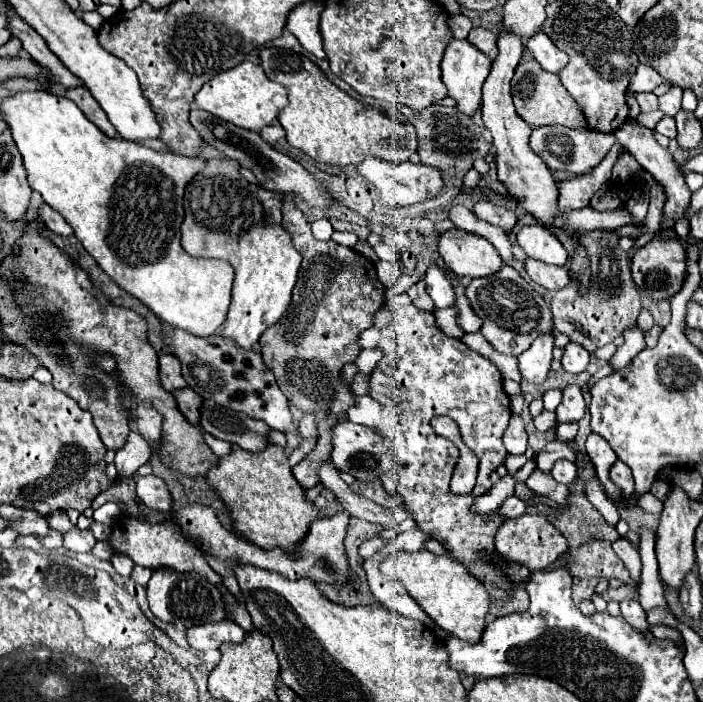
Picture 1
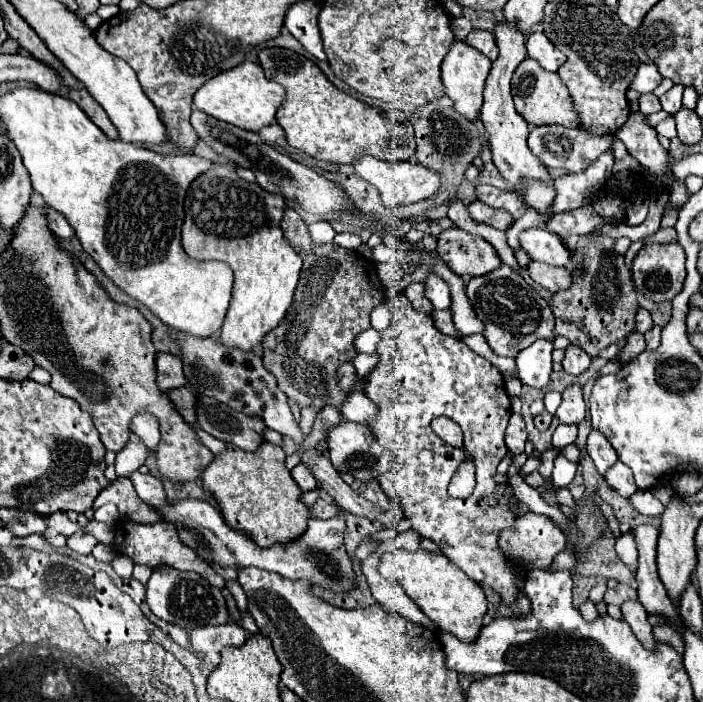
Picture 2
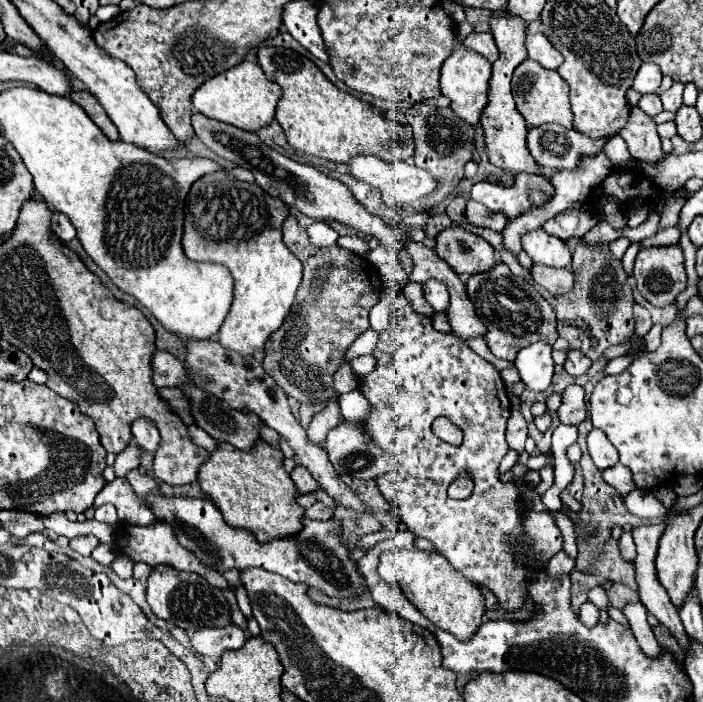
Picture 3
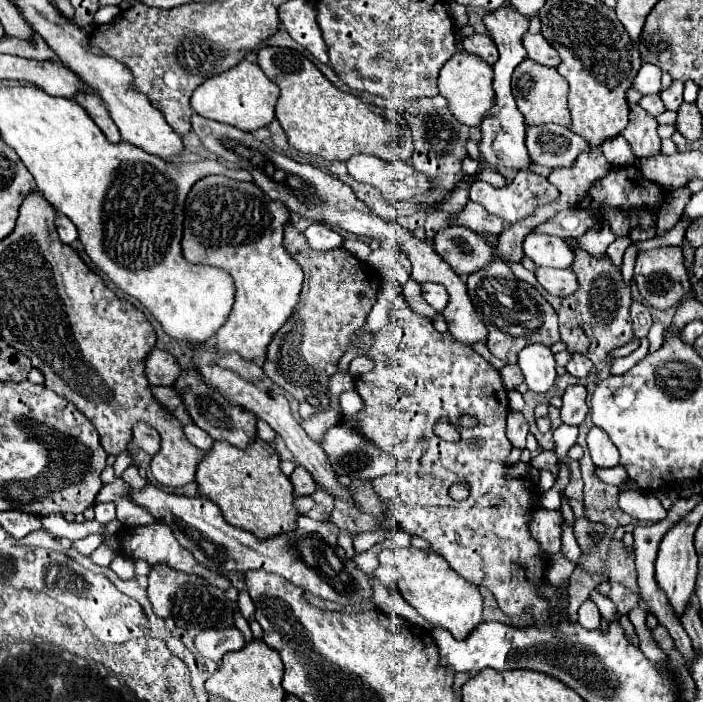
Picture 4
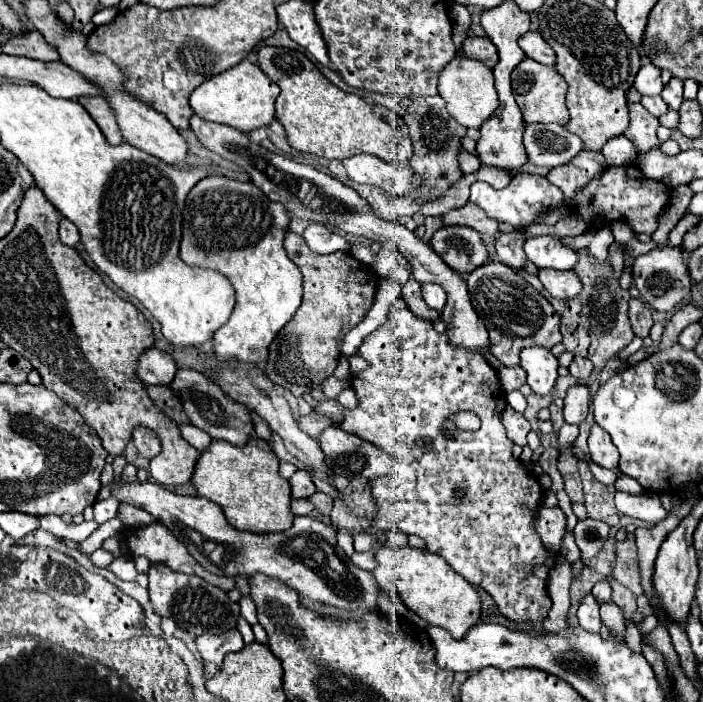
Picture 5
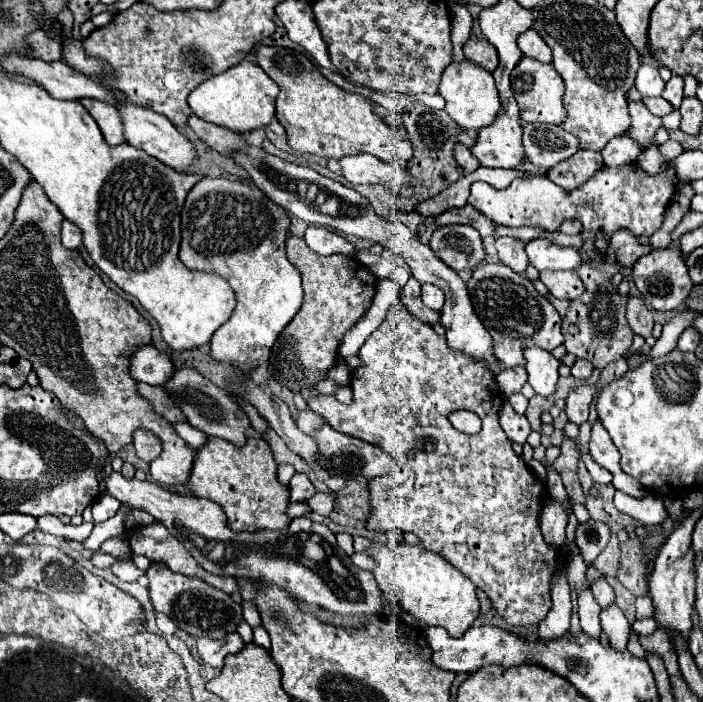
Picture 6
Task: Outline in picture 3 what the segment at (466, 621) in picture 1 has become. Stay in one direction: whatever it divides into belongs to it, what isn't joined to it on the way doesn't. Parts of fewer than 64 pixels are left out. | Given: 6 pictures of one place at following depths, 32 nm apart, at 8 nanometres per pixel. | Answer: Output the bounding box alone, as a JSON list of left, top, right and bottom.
[378,548,484,640]

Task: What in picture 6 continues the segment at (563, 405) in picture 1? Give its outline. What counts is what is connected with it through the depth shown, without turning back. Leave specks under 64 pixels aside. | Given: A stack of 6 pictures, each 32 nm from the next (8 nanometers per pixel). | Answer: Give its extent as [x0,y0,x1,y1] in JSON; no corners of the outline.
[566,384,598,424]

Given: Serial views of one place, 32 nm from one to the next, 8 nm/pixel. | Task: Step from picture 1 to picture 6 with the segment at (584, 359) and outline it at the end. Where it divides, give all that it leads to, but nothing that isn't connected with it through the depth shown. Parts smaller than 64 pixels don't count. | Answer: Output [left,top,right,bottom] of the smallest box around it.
[572,360,594,380]

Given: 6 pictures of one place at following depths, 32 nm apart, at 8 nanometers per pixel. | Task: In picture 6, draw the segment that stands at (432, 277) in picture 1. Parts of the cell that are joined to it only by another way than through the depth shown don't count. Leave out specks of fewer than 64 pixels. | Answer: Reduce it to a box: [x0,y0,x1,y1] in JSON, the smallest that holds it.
[422,284,444,310]

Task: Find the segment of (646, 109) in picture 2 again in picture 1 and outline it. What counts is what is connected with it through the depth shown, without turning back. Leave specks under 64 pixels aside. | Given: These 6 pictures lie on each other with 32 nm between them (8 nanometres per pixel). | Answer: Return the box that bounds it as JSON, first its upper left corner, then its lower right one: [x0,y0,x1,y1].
[636,94,658,112]

